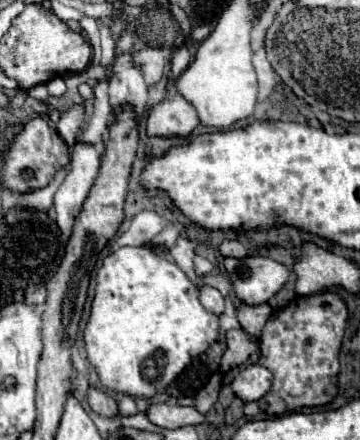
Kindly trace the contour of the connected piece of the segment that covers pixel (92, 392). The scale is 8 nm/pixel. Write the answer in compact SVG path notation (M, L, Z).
M89 387L87 401L93 407L93 411L99 413L99 415L105 415L105 417L117 415L117 401L109 393L105 393L105 391L97 389L97 387Z

